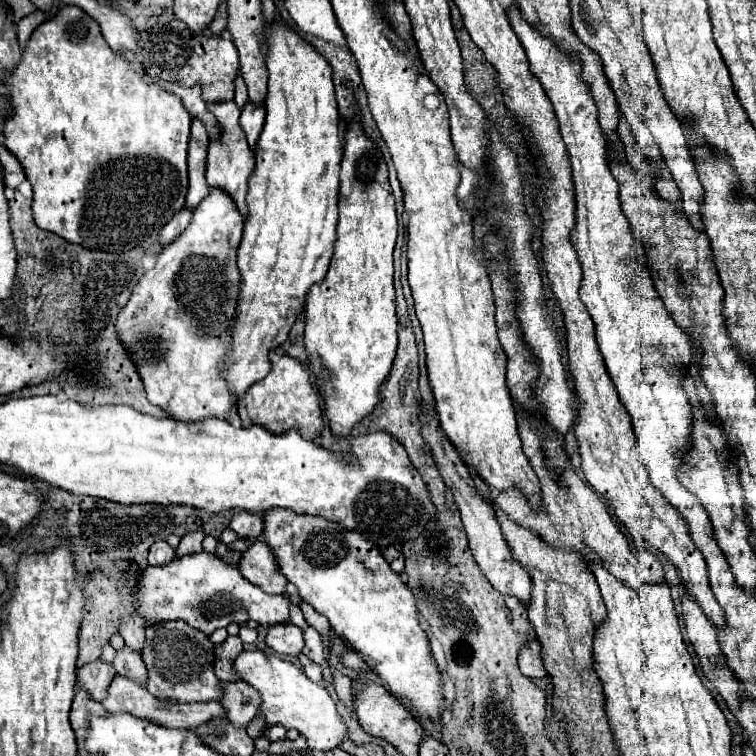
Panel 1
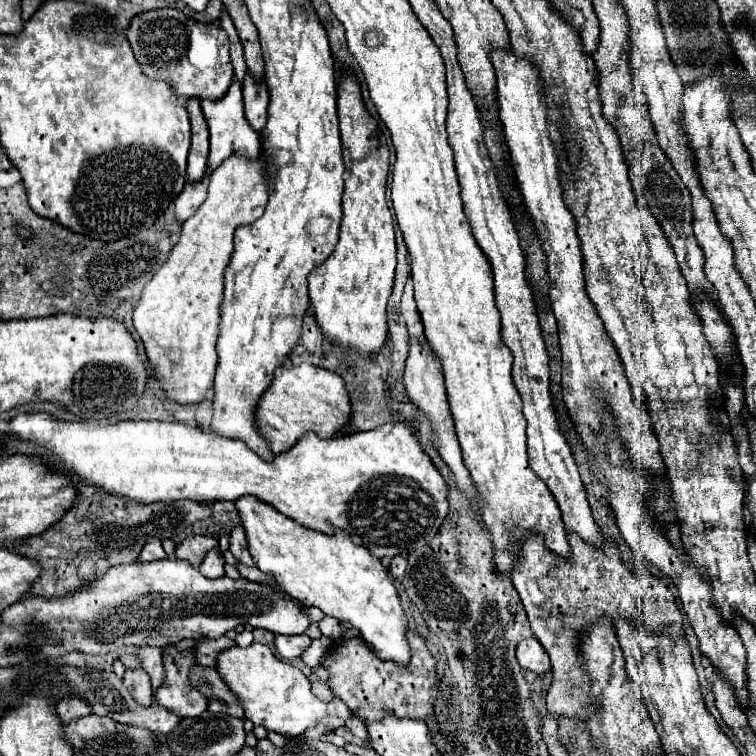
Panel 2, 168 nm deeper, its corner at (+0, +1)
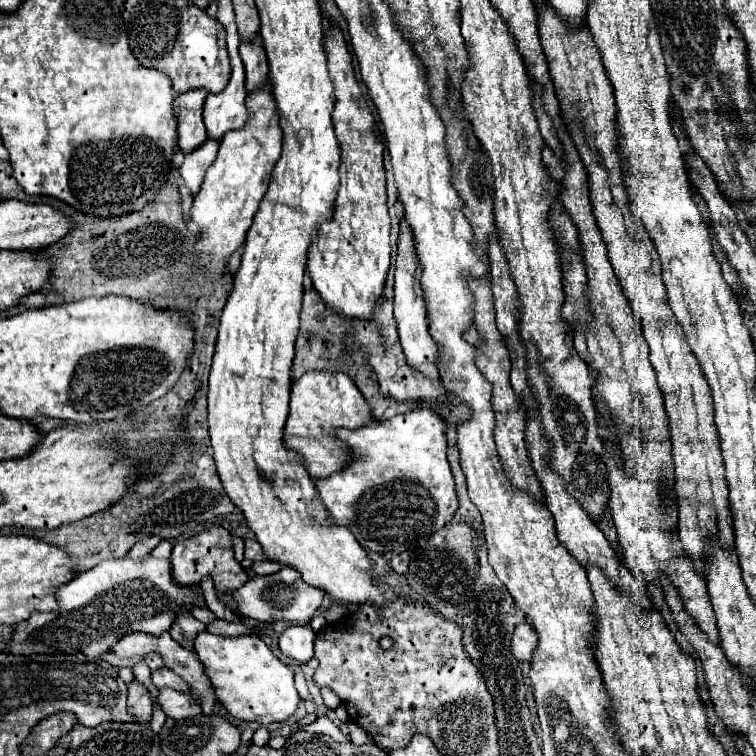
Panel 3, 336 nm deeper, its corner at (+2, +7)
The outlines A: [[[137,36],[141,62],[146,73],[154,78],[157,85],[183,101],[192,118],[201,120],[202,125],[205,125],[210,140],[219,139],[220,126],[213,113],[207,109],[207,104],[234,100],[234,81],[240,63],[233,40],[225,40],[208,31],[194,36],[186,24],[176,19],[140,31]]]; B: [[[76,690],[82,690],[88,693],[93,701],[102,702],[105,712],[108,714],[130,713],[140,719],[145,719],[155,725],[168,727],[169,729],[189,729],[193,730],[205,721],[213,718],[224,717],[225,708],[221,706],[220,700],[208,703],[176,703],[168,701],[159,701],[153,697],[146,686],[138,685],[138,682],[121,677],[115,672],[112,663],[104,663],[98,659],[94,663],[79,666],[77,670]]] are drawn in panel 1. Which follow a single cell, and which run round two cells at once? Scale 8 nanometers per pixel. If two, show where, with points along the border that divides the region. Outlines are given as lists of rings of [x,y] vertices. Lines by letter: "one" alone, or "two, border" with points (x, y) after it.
A: two, border (154, 78), (160, 77), (183, 86), (197, 84), (206, 104)
B: two, border (117, 675), (108, 684), (102, 701)

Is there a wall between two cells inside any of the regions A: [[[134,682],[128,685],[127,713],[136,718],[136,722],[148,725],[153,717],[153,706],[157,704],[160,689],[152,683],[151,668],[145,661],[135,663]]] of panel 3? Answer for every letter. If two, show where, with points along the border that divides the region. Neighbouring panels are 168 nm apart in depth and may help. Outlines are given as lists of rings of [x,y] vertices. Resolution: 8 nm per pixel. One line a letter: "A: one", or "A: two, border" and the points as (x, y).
A: two, border (135, 679), (147, 689), (153, 705)

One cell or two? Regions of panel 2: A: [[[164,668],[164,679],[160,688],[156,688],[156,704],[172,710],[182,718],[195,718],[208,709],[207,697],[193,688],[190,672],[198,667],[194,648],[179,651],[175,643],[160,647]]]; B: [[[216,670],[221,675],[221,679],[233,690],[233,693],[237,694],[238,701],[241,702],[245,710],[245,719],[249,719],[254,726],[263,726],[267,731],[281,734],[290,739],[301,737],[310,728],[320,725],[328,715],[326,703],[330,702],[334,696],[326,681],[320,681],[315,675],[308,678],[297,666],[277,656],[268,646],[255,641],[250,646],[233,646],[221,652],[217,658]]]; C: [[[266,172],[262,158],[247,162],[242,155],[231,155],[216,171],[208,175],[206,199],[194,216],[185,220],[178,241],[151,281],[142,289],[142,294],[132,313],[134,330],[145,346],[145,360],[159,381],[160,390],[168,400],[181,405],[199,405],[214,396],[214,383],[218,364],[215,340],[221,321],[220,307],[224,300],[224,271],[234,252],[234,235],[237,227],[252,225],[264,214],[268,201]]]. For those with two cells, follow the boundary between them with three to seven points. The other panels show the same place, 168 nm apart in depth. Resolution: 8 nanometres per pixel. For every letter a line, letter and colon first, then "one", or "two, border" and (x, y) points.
A: one
B: two, border (309, 678), (311, 690), (326, 702)
C: one

